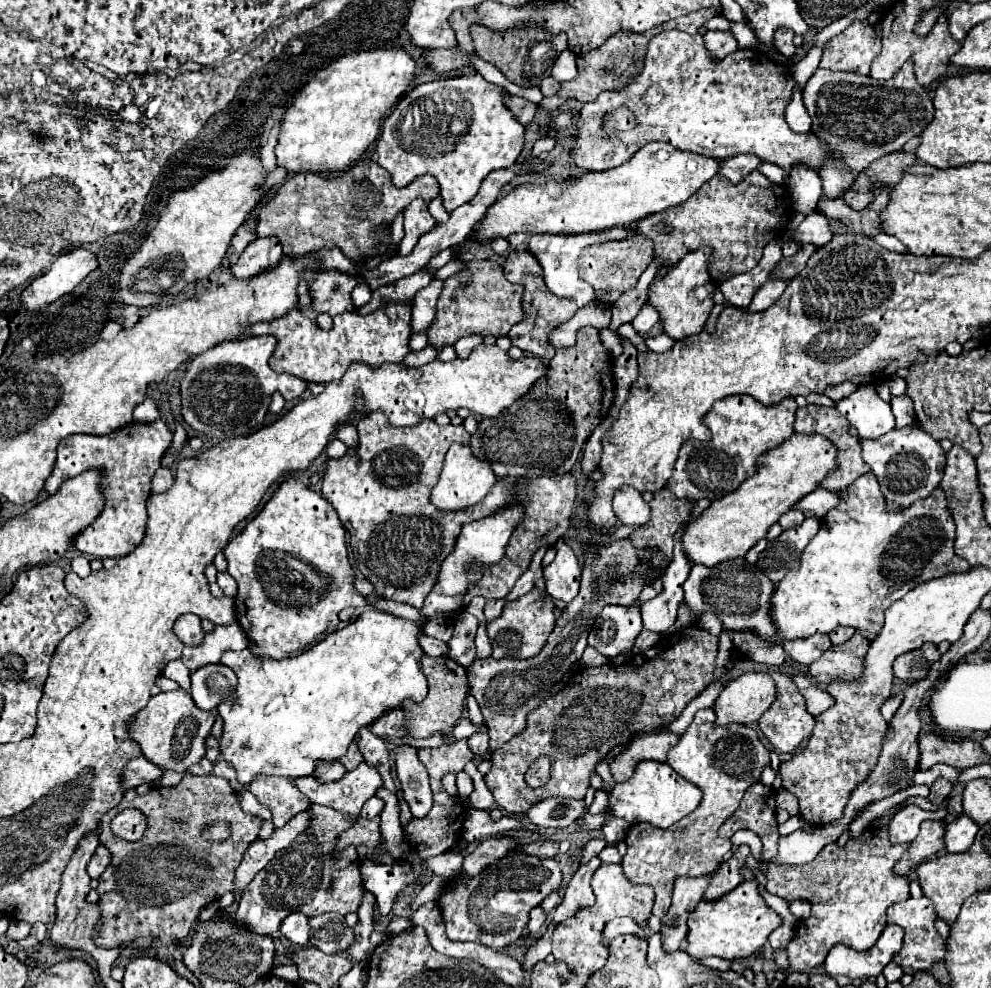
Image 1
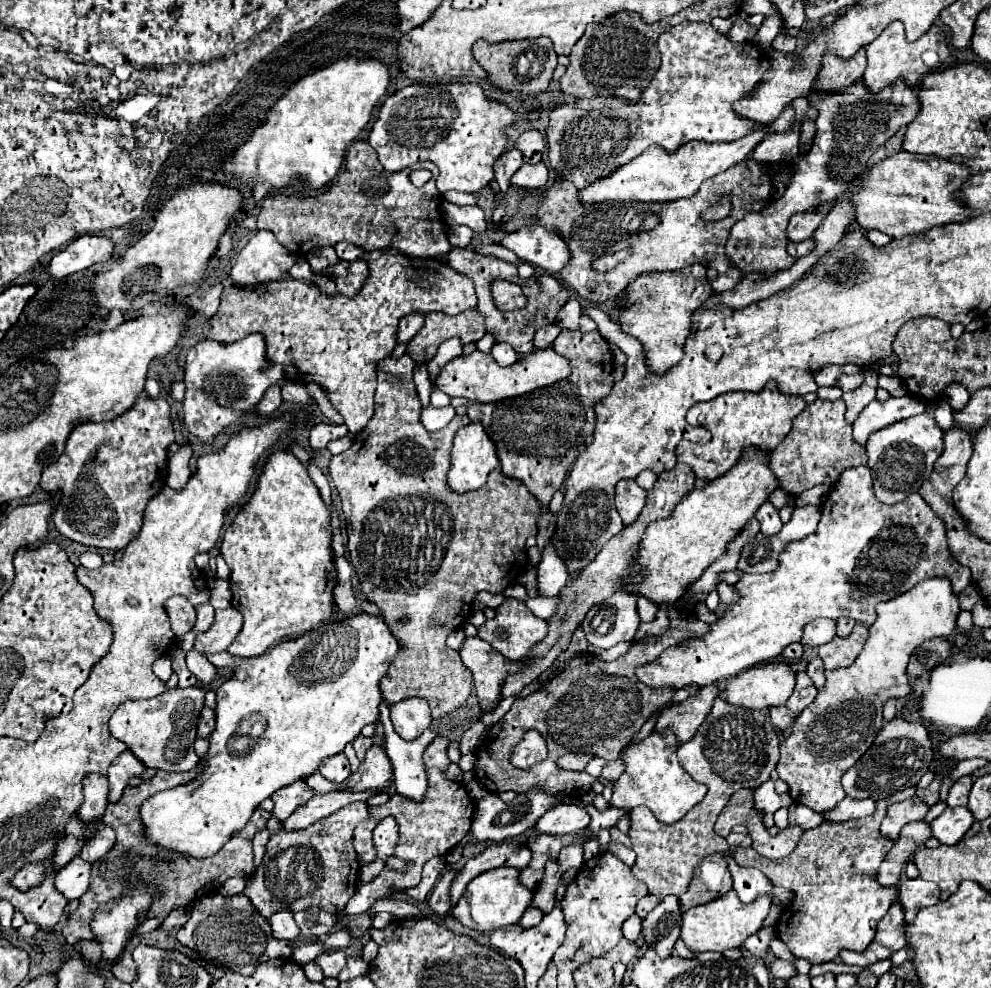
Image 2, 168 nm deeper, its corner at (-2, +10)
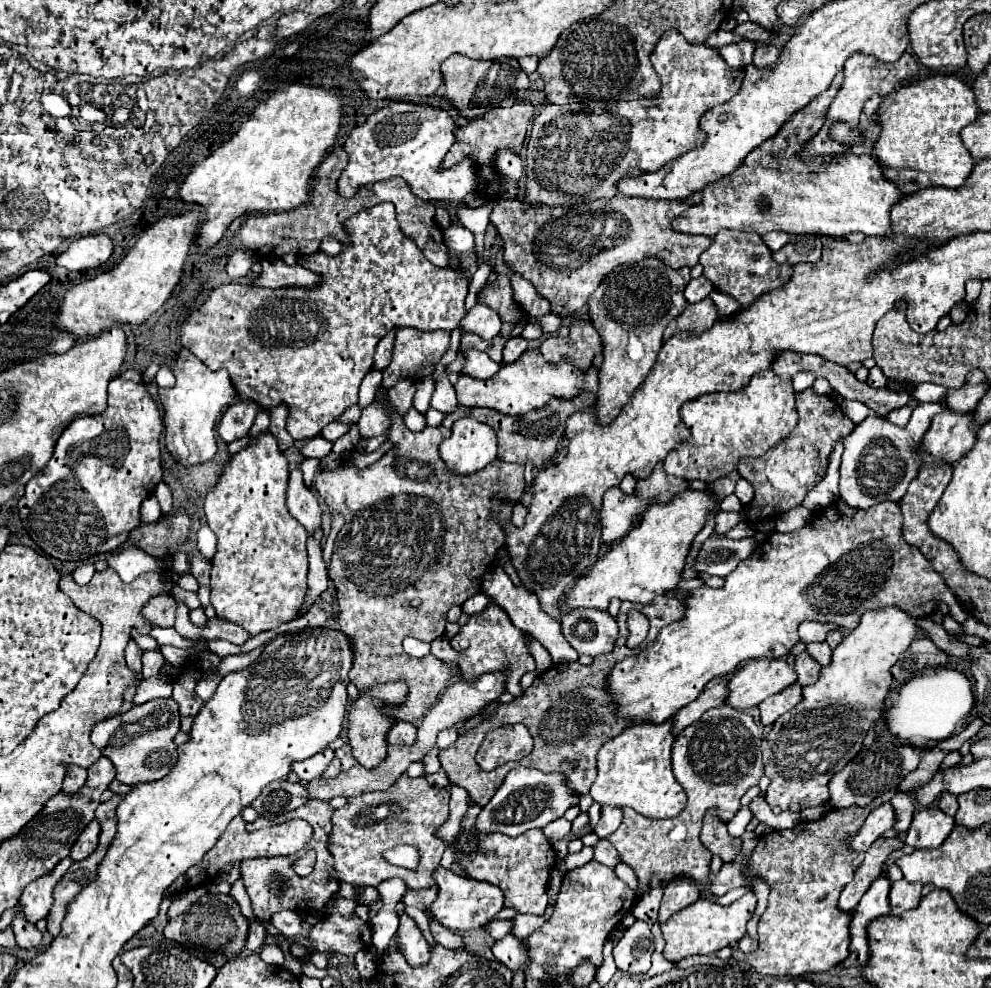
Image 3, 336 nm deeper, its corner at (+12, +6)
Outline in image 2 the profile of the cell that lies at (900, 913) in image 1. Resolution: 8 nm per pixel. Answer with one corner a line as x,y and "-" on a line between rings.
906,879
898,887
898,899
904,905
906,921
914,919
914,915
928,905
936,905
940,901
940,889
936,883
926,879

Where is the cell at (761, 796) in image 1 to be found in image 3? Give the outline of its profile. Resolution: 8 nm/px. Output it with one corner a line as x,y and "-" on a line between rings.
708,809
704,815
704,827
700,839
714,855
720,855
724,863
734,861
736,855
740,855
742,851
742,839
728,835
726,823
716,815
714,809

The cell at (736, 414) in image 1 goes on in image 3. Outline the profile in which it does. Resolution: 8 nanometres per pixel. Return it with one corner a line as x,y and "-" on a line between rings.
760,371
750,379
748,387
738,391
738,393
702,395
702,399
694,399
690,403
682,405
680,419
690,429
692,441
686,441
678,449
670,451
668,457
664,459
664,469
666,469
668,475
682,477
686,481
702,479
706,483
712,483
712,481
736,471
740,459
760,457
764,451
776,447
796,427
798,413
796,413
796,407
794,407
792,379
786,379
782,375
774,375
772,371

